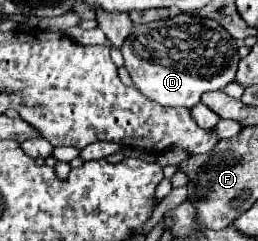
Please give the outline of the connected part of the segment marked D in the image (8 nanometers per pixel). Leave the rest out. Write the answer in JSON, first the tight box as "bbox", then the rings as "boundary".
{"bbox":[121,19,241,109],"boundary":[[[187,19],[187,23],[183,23],[183,25],[177,25],[177,23],[137,25],[133,29],[133,33],[125,39],[121,53],[125,59],[125,69],[129,71],[129,75],[133,79],[133,85],[147,99],[151,99],[163,107],[187,107],[187,109],[195,107],[205,91],[225,89],[231,81],[235,81],[237,65],[241,61],[235,39],[229,37],[229,33],[225,33],[225,29],[221,29],[221,25],[217,25],[217,21],[209,21],[209,19],[195,19],[195,21]]]}

